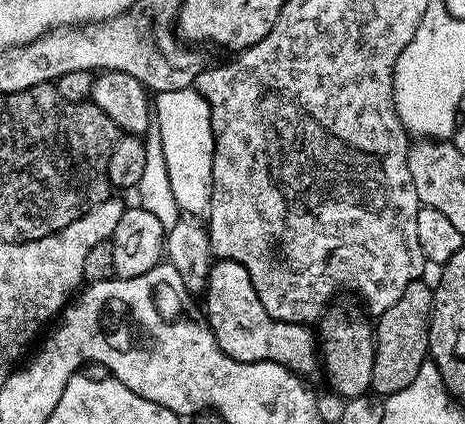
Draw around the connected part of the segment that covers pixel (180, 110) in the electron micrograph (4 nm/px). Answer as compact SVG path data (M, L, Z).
M193 87L156 94L153 101L156 130L161 135L165 152L166 170L173 197L180 210L191 217L201 217L210 212L213 151L215 136L212 133L211 112L208 101Z

